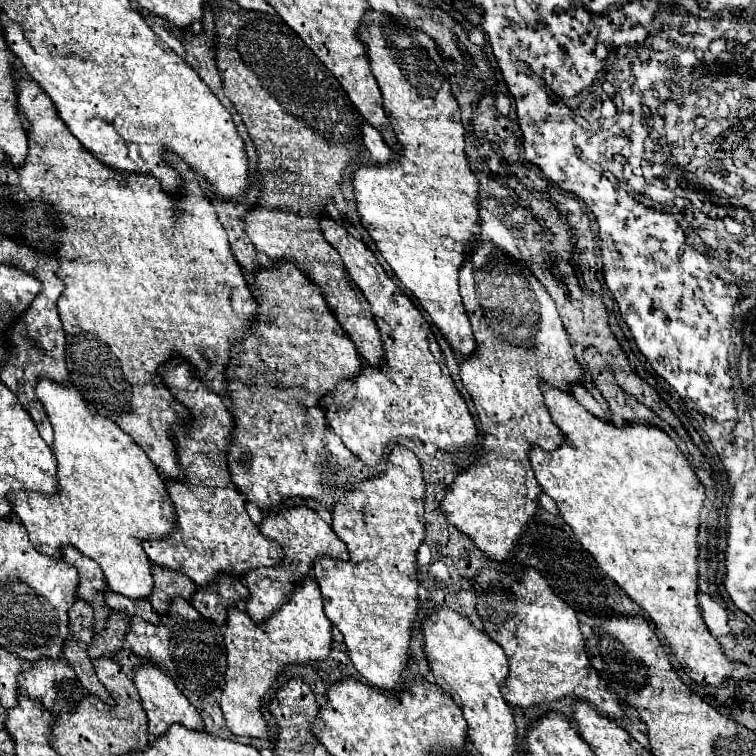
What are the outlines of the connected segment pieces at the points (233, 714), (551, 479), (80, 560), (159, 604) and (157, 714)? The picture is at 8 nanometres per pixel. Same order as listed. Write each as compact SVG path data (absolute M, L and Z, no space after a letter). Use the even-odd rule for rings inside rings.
M305 577L295 583L295 591L289 597L289 601L275 611L271 617L267 617L261 623L255 623L245 611L239 607L229 607L227 615L227 627L225 627L225 651L227 651L227 669L225 669L225 685L221 689L221 709L227 721L227 727L233 735L239 737L267 737L267 723L261 715L261 699L271 689L271 683L277 679L281 669L285 665L293 663L309 663L325 659L331 651L331 621L323 613L323 599L321 591L315 579Z
M541 383L541 393L553 423L565 435L565 441L555 451L543 451L539 447L529 451L529 461L543 493L557 503L561 517L573 529L579 543L595 557L597 565L649 613L655 627L665 635L669 649L683 671L695 683L723 683L727 673L733 671L733 665L723 655L717 639L707 631L697 601L697 515L705 501L705 487L697 481L693 467L675 441L655 425L629 423L619 427L591 415L567 391ZM667 465L677 475L665 475Z
M65 545L61 547L61 557L71 563L77 573L79 573L79 585L77 585L77 595L91 603L93 611L95 611L95 623L93 629L97 633L101 633L105 629L107 623L107 615L109 615L109 607L105 607L105 599L103 599L103 589L105 589L105 579L103 579L103 571L101 567L85 557L83 553L79 553L75 547Z
M151 565L151 575L153 575L153 591L149 595L149 601L159 615L163 615L169 609L169 601L173 597L179 595L189 599L195 591L195 583L187 575L181 575L179 571Z
M141 665L133 669L133 683L139 691L141 705L147 713L149 719L149 733L151 735L163 735L171 723L181 723L187 729L201 729L201 717L195 711L195 707L189 703L189 699L175 687L173 679L165 675L159 667L155 665Z

